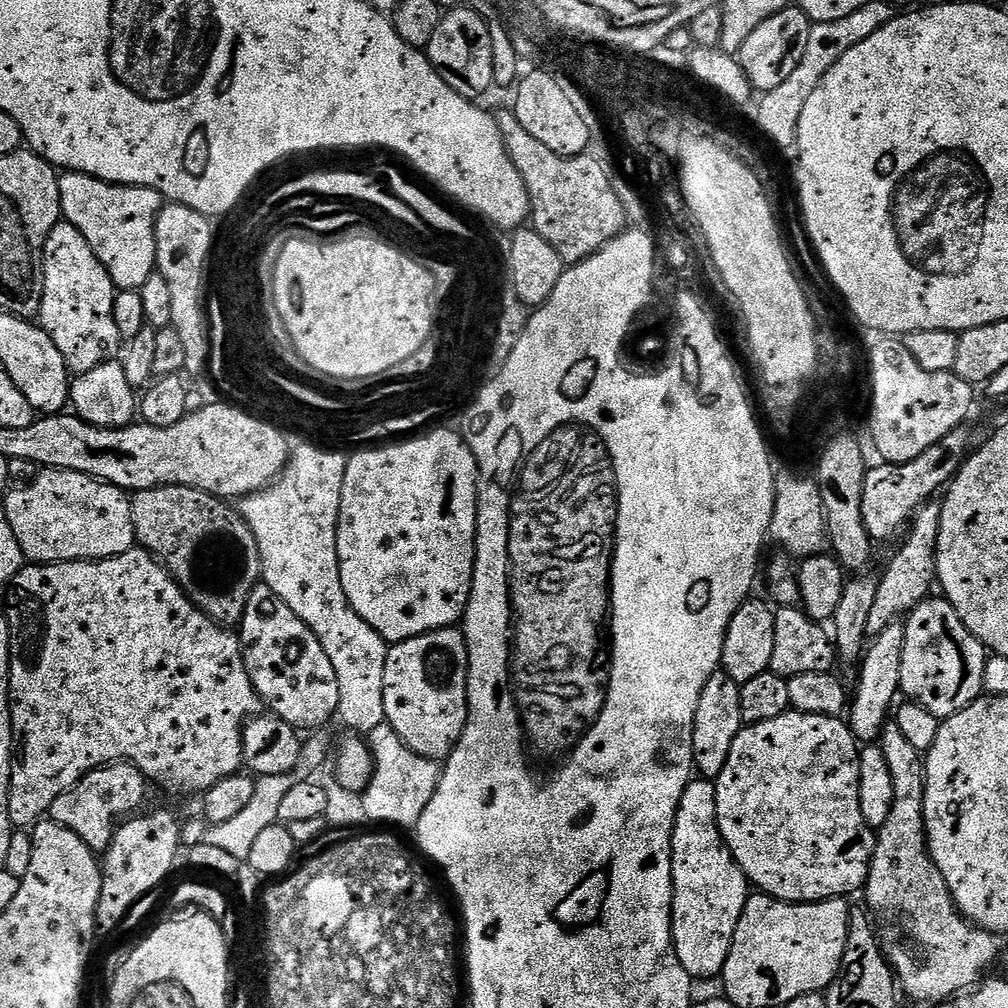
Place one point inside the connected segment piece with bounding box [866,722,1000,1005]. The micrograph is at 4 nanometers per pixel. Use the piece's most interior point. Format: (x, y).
(904, 884)

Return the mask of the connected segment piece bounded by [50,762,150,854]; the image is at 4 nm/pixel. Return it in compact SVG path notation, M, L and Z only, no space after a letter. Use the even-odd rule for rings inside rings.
M106 764L102 768L95 768L93 772L87 772L73 788L62 793L54 802L50 819L66 826L66 830L74 830L74 834L78 834L78 838L82 838L82 842L86 842L92 852L104 854L116 836L118 825L136 812L134 810L143 802L148 787L149 781L133 764Z

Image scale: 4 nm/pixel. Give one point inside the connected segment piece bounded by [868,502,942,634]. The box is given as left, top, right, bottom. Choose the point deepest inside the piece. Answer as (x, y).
(910, 575)

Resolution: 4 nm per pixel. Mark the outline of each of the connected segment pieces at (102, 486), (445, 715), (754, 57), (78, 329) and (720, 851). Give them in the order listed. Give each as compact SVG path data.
M50 468L32 477L23 486L13 487L2 500L10 530L22 546L25 561L34 564L61 564L67 560L109 560L111 556L126 554L136 544L136 531L132 521L132 501L123 488L95 480L81 472L63 472Z
M459 627L439 628L389 647L384 719L414 754L447 761L468 721L468 647Z
M790 6L782 10L782 14L774 14L774 18L766 18L754 34L750 34L749 40L742 46L738 53L740 65L748 74L748 79L752 81L752 87L757 93L763 94L782 86L786 78L802 62L802 54L806 54L806 42L810 42L810 30L813 21L795 6Z
M61 222L48 232L44 243L44 293L38 323L58 346L69 373L94 370L121 351L118 322L114 322L114 298L118 289L102 262L90 250L90 242L73 224Z
M693 778L682 794L672 831L672 941L678 962L682 962L684 969L697 981L719 977L723 973L734 942L734 930L738 930L738 918L742 918L749 895L748 877L732 857L732 851L718 830L716 785L711 780Z

